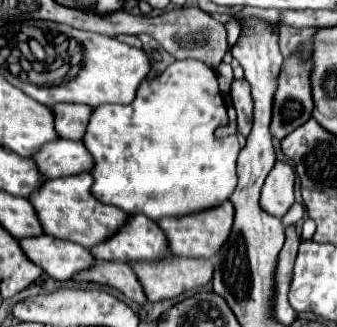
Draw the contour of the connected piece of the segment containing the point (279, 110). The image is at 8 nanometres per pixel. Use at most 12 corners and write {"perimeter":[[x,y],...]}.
{"perimeter":[[284,61],[270,133],[284,139],[310,119],[310,63]]}

